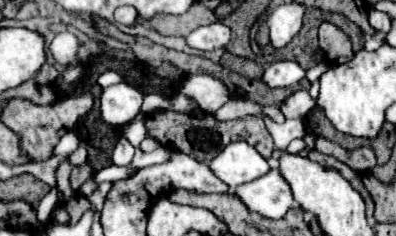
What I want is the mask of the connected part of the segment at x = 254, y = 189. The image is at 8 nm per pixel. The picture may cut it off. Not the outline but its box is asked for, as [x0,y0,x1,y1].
[236,167,296,219]

